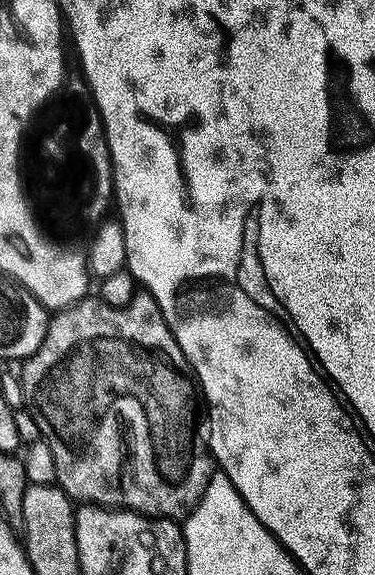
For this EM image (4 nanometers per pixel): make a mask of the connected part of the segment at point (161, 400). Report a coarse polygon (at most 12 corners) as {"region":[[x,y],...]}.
{"region":[[83,298],[23,363],[73,503],[187,516],[204,391],[158,300]]}

